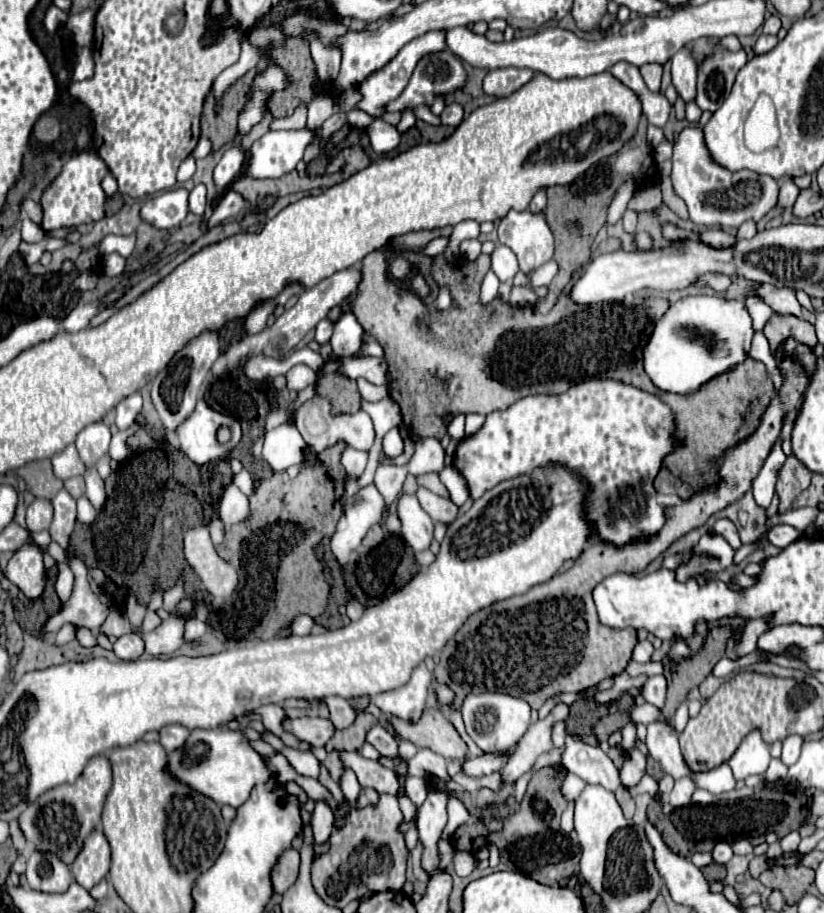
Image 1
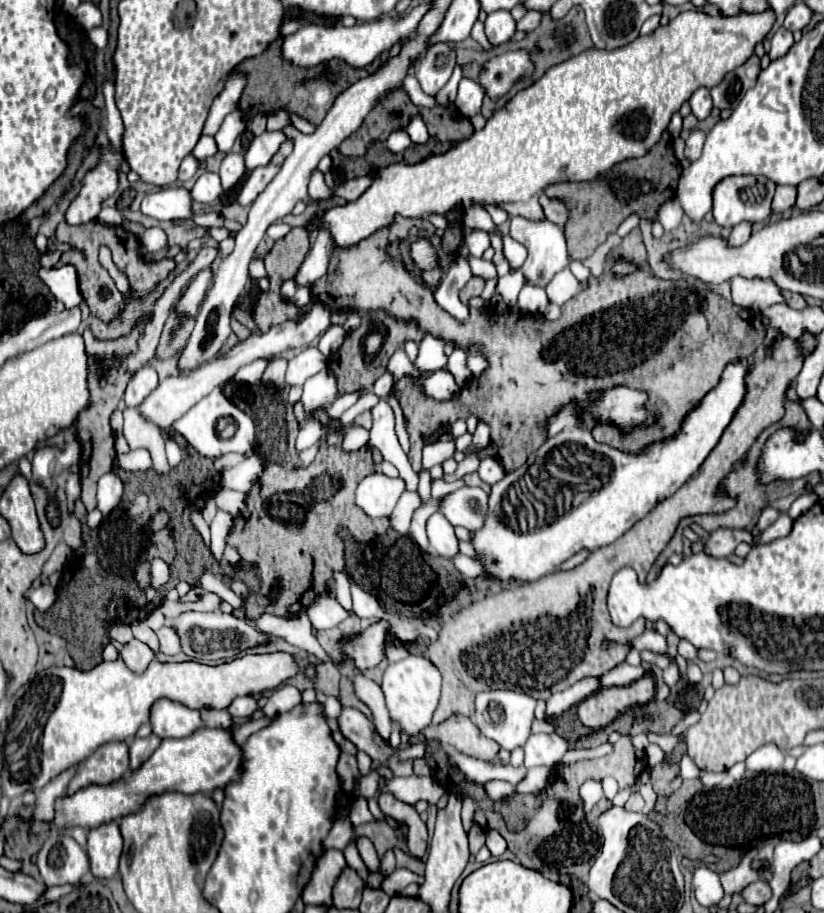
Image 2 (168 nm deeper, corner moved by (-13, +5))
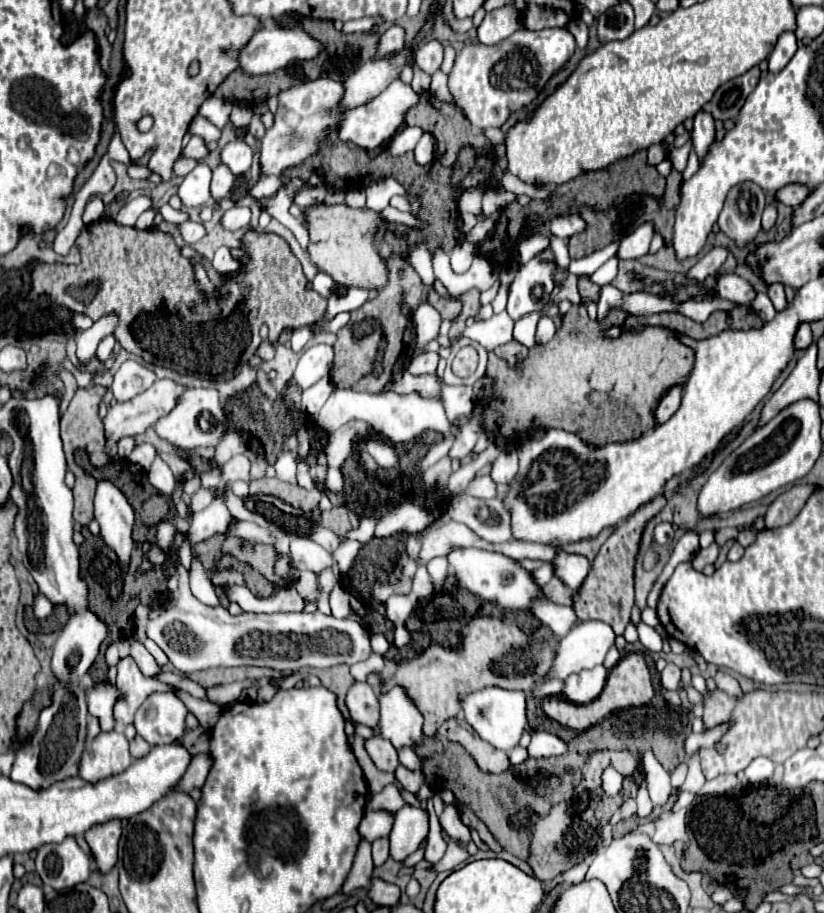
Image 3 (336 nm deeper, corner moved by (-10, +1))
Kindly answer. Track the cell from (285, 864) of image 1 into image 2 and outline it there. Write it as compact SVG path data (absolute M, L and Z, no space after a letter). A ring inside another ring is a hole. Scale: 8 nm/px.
M346 818L346 820L336 820L330 834L326 836L326 840L322 842L322 850L328 850L328 848L338 848L338 850L344 850L344 846L352 840L352 822Z

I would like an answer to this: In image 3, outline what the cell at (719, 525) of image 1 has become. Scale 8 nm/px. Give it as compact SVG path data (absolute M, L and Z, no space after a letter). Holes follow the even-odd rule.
M711 544L709 548L701 548L693 558L691 558L691 566L695 570L703 570L707 564L713 564L719 556L719 546L717 544Z

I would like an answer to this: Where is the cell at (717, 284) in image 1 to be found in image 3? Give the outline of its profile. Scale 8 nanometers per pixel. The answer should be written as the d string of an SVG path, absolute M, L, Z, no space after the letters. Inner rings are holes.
M737 274L719 276L715 290L717 290L717 296L727 298L735 304L743 304L743 306L747 306L755 298L755 290L751 288L751 284Z

